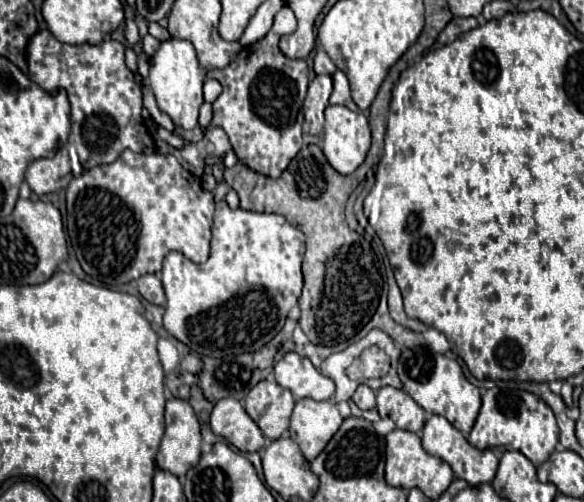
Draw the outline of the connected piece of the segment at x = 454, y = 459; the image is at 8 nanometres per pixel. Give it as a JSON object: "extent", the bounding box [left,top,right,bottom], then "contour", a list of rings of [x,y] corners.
{"extent":[422,415,498,485],"contour":[[[432,415],[432,417],[426,421],[426,425],[424,425],[424,429],[422,429],[422,445],[424,445],[424,449],[426,449],[430,455],[444,459],[444,461],[452,467],[452,471],[456,473],[456,477],[460,477],[460,479],[464,479],[464,481],[468,481],[468,483],[472,483],[472,485],[490,483],[490,481],[494,479],[494,475],[496,475],[498,457],[496,457],[490,449],[480,451],[480,449],[472,447],[472,445],[466,441],[466,437],[464,437],[452,423],[448,423],[448,419],[444,419],[444,417],[440,417],[440,415]]]}

